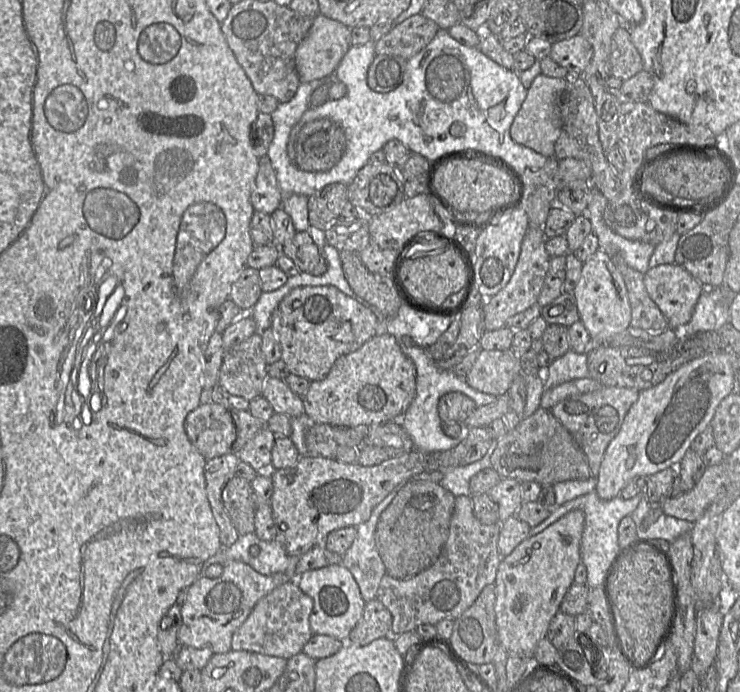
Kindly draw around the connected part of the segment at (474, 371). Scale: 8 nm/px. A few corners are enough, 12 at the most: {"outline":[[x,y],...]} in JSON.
{"outline":[[481,349],[465,381],[504,395],[521,374],[511,349]]}

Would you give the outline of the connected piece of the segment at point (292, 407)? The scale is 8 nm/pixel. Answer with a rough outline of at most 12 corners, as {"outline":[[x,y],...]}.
{"outline":[[267,377],[262,396],[274,413],[295,418],[303,400],[278,378]]}

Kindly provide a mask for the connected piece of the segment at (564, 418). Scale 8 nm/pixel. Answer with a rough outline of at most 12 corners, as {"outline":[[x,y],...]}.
{"outline":[[603,385],[550,409],[598,476],[606,448],[637,401]]}

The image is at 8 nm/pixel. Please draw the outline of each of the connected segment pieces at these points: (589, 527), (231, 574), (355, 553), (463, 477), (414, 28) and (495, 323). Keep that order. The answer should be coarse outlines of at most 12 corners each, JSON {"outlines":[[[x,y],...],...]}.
{"outlines":[[[592,491],[554,507],[535,536],[571,510],[584,512],[580,539],[586,586],[601,585],[620,551],[618,525],[637,508],[630,499]],[[240,561],[185,591],[179,645],[231,650],[256,603],[286,581]],[[390,492],[356,527],[341,565],[352,574],[365,602],[376,598],[385,566],[374,534]],[[492,445],[472,464],[439,470],[439,484],[455,497],[471,497],[470,480],[491,468]],[[413,15],[375,43],[375,55],[409,60],[433,40],[434,21]],[[528,226],[510,280],[482,304],[485,330],[537,304],[551,259]]]}

